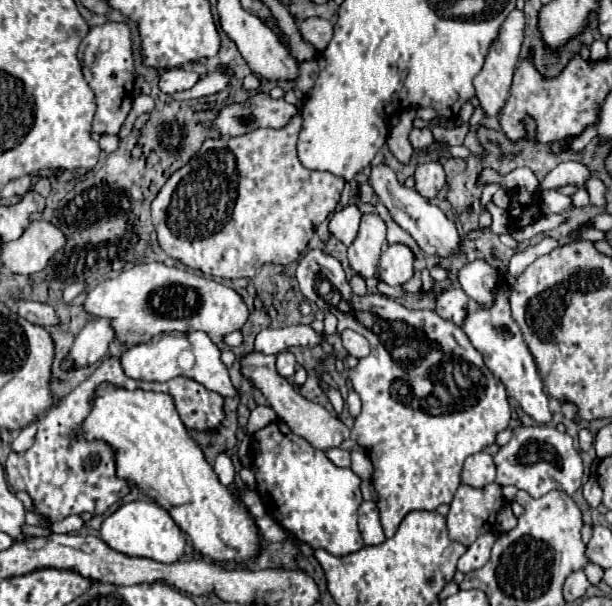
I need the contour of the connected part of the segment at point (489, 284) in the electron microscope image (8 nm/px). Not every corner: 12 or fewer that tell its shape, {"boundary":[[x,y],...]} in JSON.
{"boundary":[[485,260],[459,272],[459,284],[473,302],[491,308],[499,272]]}

